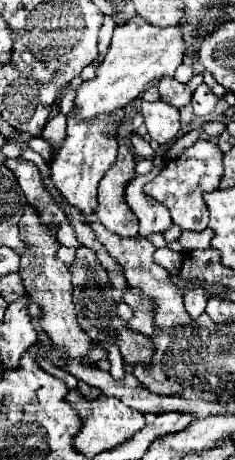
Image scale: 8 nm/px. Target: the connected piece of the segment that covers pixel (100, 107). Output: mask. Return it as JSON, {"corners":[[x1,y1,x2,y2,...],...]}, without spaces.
{"corners":[[134,17,126,25,116,27,110,51,96,69,98,75,76,89,74,105,78,107,78,117,92,119,100,113,122,109,130,101,134,101,150,83,162,79,164,75,174,77,176,67,186,55,186,35,188,33,182,27,160,29,144,17]]}

